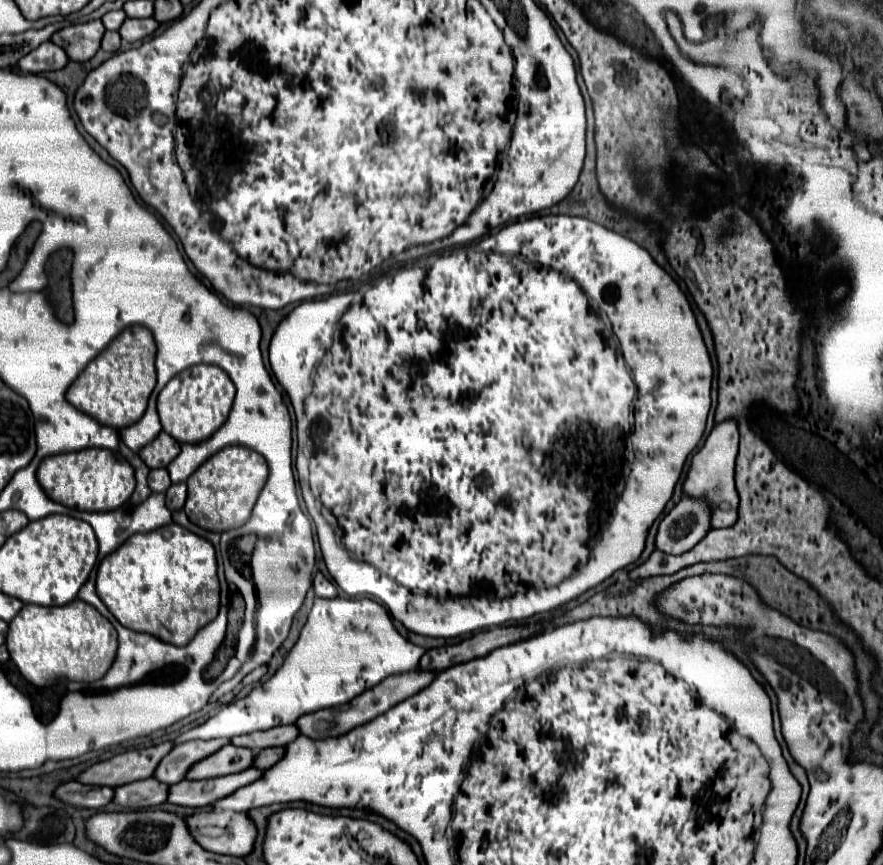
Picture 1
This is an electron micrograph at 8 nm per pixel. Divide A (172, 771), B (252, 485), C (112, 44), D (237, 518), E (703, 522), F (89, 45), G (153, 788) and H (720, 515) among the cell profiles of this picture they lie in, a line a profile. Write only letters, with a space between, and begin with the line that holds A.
A
B D
C
E
F
G
H

